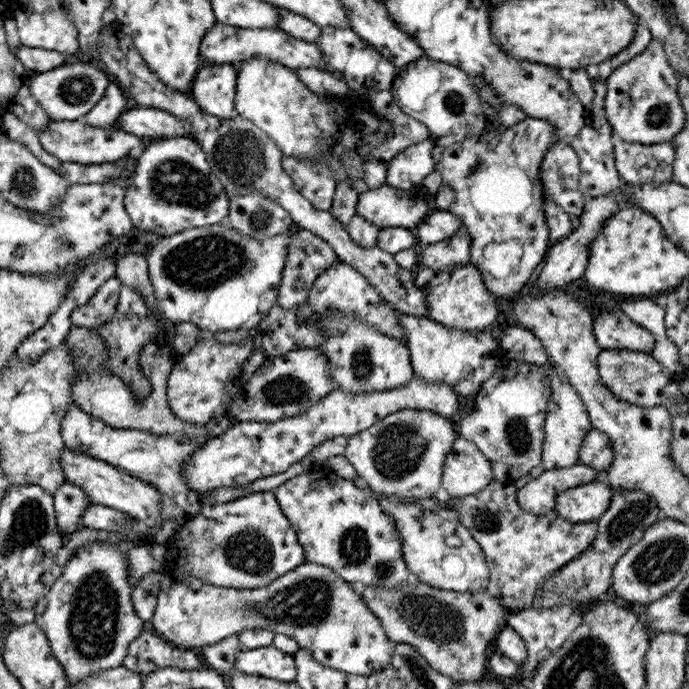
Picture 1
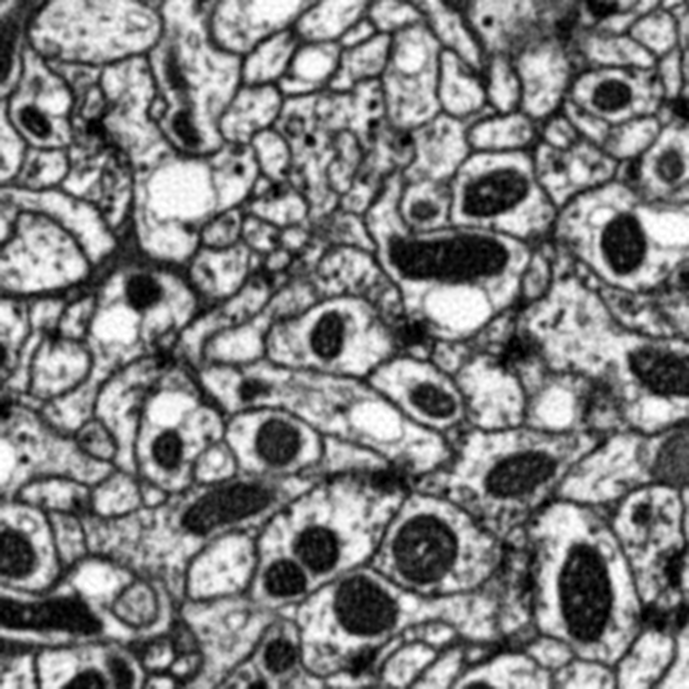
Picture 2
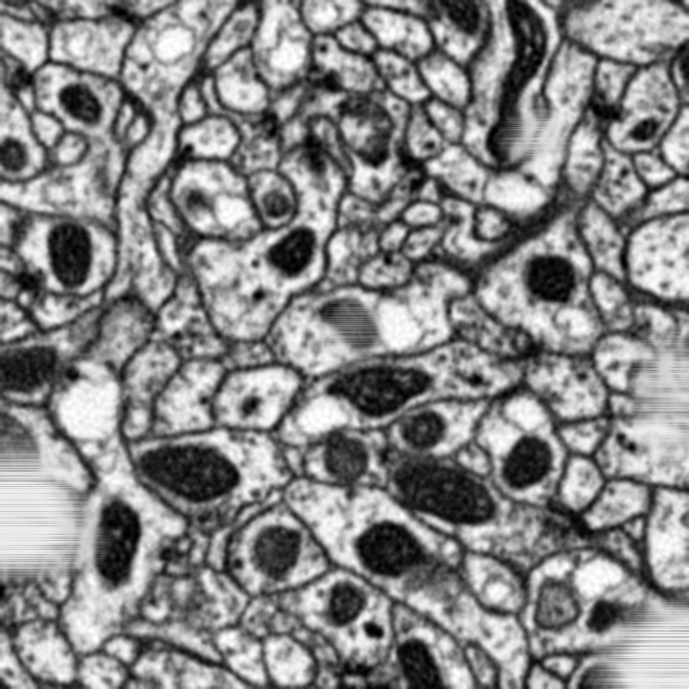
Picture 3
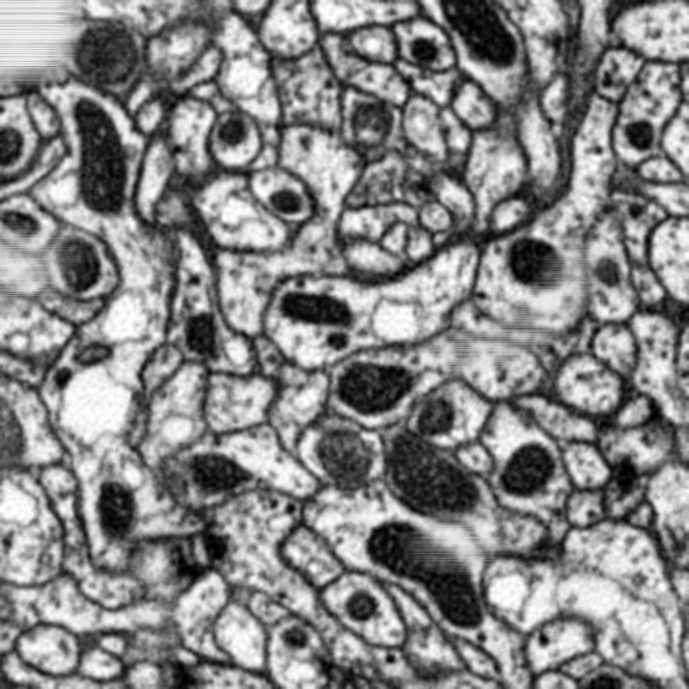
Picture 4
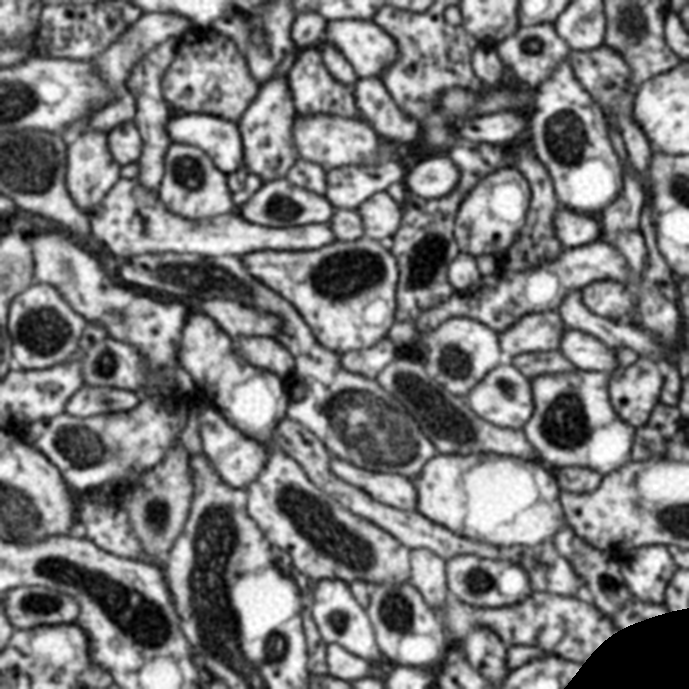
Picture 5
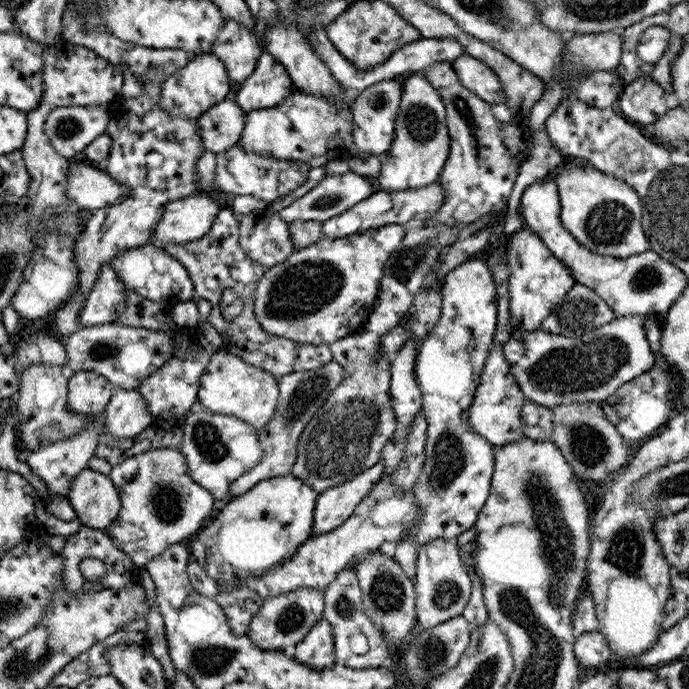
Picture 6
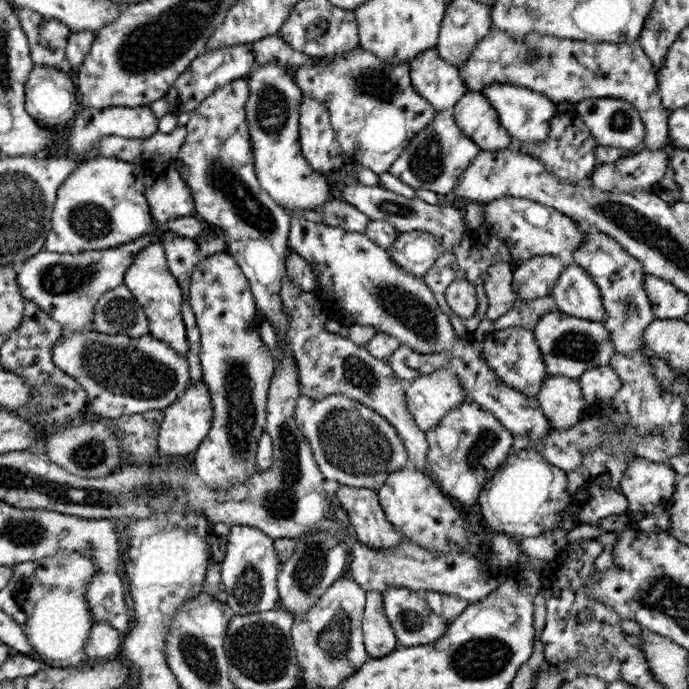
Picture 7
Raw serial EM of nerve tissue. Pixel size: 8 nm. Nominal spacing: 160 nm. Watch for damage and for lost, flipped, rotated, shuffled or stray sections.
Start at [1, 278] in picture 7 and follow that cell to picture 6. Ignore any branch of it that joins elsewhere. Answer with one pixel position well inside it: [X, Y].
[688, 344]

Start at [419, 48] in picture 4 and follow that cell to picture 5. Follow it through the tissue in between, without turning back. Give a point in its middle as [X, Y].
[370, 52]

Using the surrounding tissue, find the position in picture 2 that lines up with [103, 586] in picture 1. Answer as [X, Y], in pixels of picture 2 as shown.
[585, 586]

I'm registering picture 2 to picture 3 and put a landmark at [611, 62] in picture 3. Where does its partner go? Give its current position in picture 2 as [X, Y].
[77, 62]

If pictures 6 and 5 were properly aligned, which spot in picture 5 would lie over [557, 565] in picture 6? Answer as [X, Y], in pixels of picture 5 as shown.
[223, 626]

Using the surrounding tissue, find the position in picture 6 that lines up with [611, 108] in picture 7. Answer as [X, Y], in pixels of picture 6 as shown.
[77, 108]

